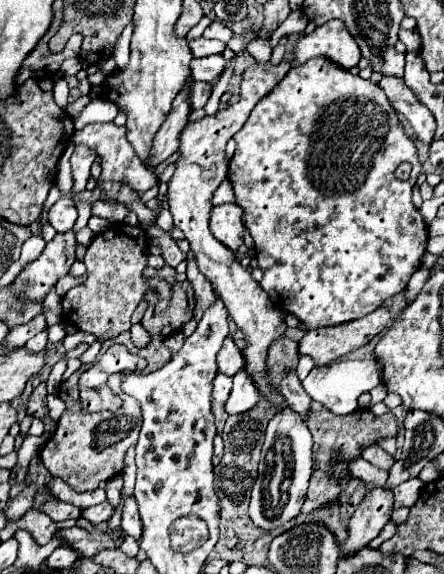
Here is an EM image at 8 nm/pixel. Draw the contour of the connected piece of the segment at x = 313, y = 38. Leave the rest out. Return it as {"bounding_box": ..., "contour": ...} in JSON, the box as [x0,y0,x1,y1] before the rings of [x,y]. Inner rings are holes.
{"bounding_box":[293,19,359,69],"contour":[[[333,19],[321,27],[317,27],[313,33],[305,35],[295,49],[293,65],[299,65],[311,57],[329,57],[331,61],[339,63],[345,69],[351,69],[359,63],[359,45],[355,39],[351,39],[351,33],[347,27],[343,27],[343,21]]]}

